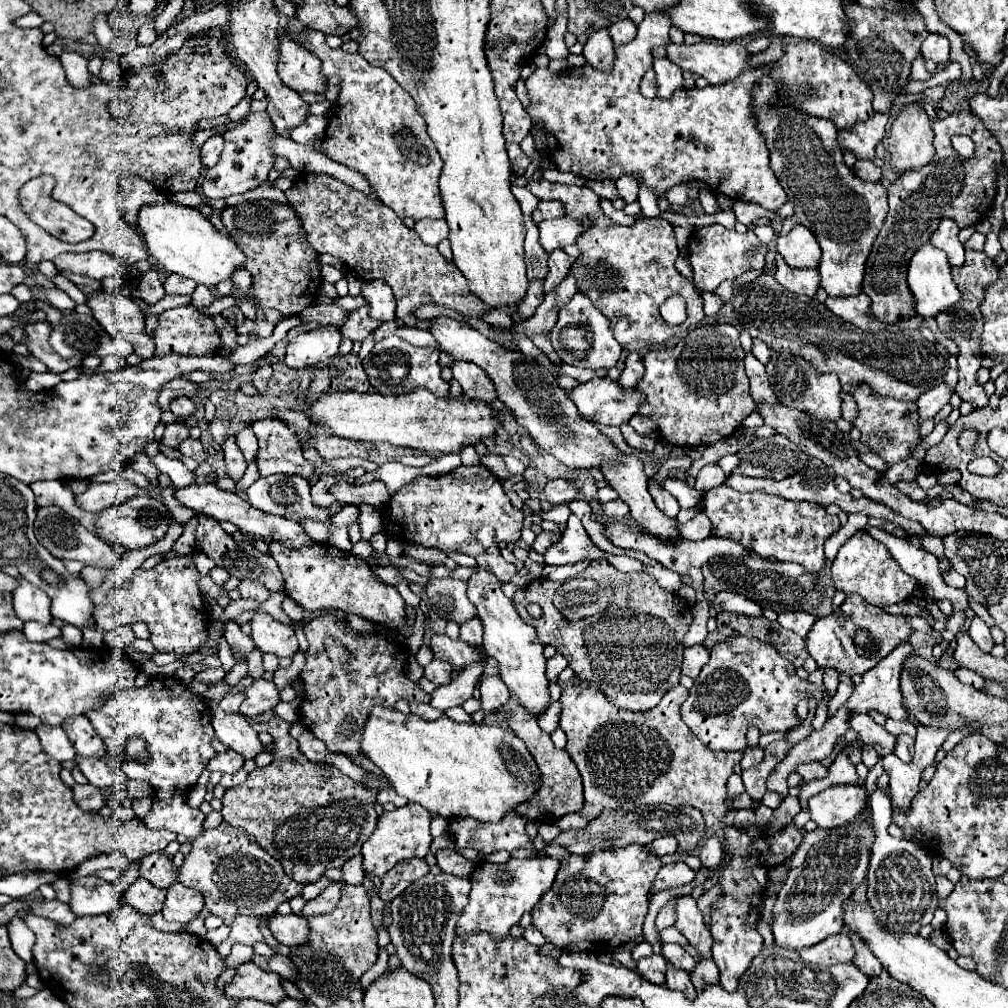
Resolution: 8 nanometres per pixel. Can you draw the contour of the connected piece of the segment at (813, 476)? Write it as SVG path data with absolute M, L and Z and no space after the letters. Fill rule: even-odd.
M810 458L810 464L804 468L804 470L800 470L800 472L796 472L794 476L790 476L790 478L784 478L784 480L780 480L780 482L772 482L772 480L766 480L766 478L750 478L750 476L742 476L740 472L732 472L726 480L724 480L724 484L726 486L730 486L730 488L734 488L734 490L738 490L738 492L754 492L754 490L762 490L762 492L766 492L766 494L778 494L778 496L782 496L782 498L786 498L786 500L806 500L806 502L816 502L816 504L822 504L822 506L826 506L826 504L838 504L844 512L866 512L868 516L874 516L874 518L886 518L886 520L890 520L890 522L896 522L898 526L902 526L908 534L922 534L924 532L924 528L918 524L918 522L912 522L912 520L908 520L908 518L902 518L900 514L896 514L896 512L892 512L888 506L882 506L882 504L878 504L878 502L870 502L868 498L860 498L860 500L856 500L856 498L852 498L850 494L842 494L842 492L838 492L836 490L836 486L834 486L834 470L830 470L830 466L826 466L826 464L822 464L820 460L816 460L816 458Z

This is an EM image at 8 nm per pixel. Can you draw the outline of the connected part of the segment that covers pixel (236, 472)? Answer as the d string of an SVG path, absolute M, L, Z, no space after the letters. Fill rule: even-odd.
M230 436L224 444L222 444L222 450L224 450L224 460L226 460L226 472L232 480L240 480L244 476L244 470L246 470L246 460L240 452L240 448L236 446L236 438Z

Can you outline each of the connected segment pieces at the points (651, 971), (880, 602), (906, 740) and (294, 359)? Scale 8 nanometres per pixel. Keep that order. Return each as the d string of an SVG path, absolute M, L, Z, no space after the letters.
M652 954L648 958L642 958L638 962L636 972L646 978L648 982L654 984L664 984L664 974L666 974L666 958L662 954Z
M856 532L836 554L836 560L830 566L832 582L836 588L844 590L848 596L850 594L860 594L868 604L874 606L884 606L884 604L898 604L916 594L920 590L920 584L914 576L908 576L902 572L898 562L892 558L888 548L874 540L866 532Z
M900 734L897 736L897 744L894 753L902 761L909 763L914 754L915 739L907 734Z
M320 326L298 334L288 344L286 366L298 370L314 366L318 362L326 362L338 354L340 340L342 336L338 332L338 326Z

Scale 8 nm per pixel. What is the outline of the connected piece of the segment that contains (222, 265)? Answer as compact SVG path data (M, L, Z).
M170 200L164 204L142 206L142 210L138 212L136 230L142 234L148 254L164 270L192 278L198 284L206 284L210 288L214 288L222 280L228 280L234 268L242 266L242 262L246 260L238 246L228 236L218 232L200 210L180 206Z

